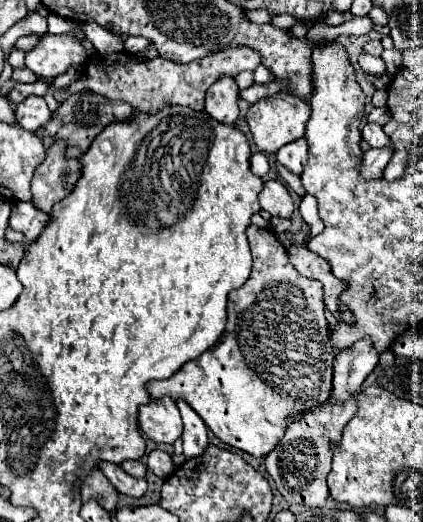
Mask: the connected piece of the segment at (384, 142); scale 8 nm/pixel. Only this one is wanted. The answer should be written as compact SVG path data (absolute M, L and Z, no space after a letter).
M367 123L363 127L363 139L371 145L371 147L391 147L391 139L383 133L381 125L375 125L375 123Z

